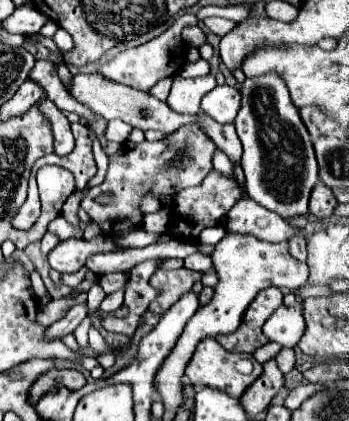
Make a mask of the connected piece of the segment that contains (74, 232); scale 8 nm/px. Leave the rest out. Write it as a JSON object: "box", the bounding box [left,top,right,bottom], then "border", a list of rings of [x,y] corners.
{"box":[48,215,84,239],"border":[[[58,215],[50,225],[48,225],[48,231],[52,231],[54,235],[58,235],[60,239],[84,239],[84,233],[80,227],[68,223],[62,215]]]}

